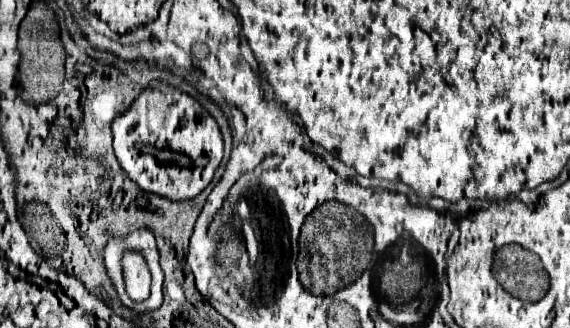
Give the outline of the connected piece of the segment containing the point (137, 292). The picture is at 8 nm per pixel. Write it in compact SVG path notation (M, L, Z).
M124 254L122 258L124 276L126 276L126 288L130 298L144 300L150 292L150 272L144 264L144 260L136 254Z

